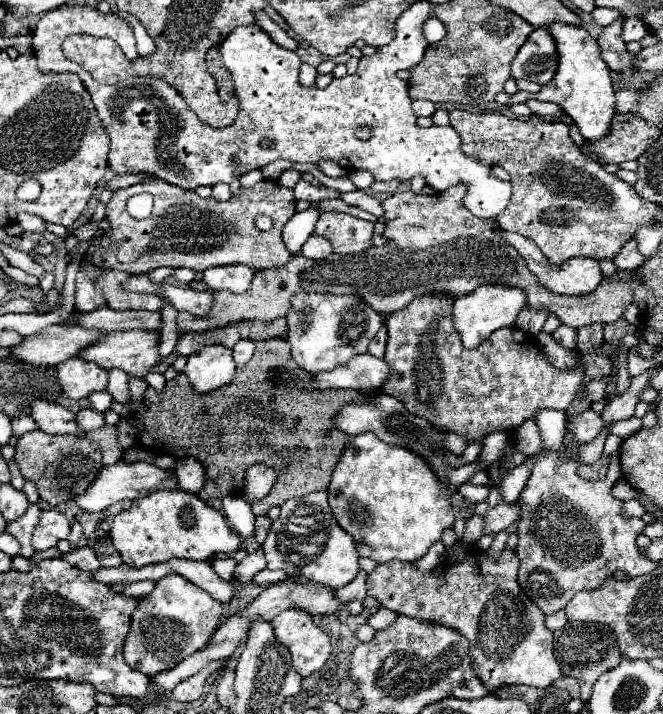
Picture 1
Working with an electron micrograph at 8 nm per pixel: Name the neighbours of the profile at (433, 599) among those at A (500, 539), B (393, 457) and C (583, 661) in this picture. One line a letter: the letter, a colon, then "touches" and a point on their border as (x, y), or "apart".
A: touches (494, 557)
B: touches (395, 559)
C: touches (555, 656)

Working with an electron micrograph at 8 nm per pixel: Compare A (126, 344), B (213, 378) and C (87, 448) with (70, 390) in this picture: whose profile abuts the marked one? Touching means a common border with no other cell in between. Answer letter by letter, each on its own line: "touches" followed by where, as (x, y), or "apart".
A: touches (93, 363)
B: apart
C: apart

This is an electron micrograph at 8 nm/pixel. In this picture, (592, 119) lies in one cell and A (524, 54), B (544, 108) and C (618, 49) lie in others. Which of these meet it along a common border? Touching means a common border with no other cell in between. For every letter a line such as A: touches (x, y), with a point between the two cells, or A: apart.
A: touches (557, 53)
B: touches (549, 101)
C: touches (601, 56)

